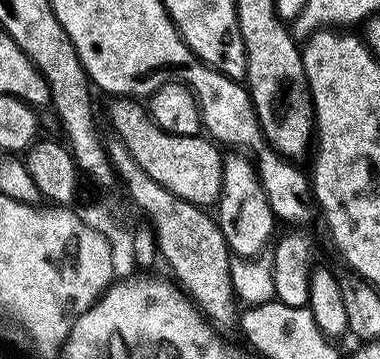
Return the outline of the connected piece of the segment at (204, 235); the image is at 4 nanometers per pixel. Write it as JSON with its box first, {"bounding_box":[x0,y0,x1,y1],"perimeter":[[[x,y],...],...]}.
{"bounding_box":[107,142,239,331],"perimeter":[[[109,142],[107,148],[108,157],[112,160],[112,165],[120,177],[127,198],[131,202],[133,199],[148,214],[148,217],[146,217],[147,222],[151,224],[156,232],[156,246],[159,258],[161,260],[164,258],[168,262],[168,267],[173,271],[171,274],[175,277],[175,280],[184,288],[194,304],[203,311],[209,322],[219,330],[227,331],[226,329],[234,326],[238,319],[239,304],[230,275],[234,263],[233,260],[228,260],[230,250],[220,224],[211,214],[208,216],[204,212],[207,210],[203,206],[186,201],[182,197],[170,193],[162,185],[158,185],[158,181],[154,181],[154,177],[150,177],[150,173],[146,173],[146,169],[142,169],[142,165],[138,165],[138,161],[134,161],[130,149],[126,147],[124,142]]]}

